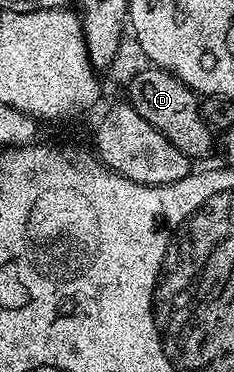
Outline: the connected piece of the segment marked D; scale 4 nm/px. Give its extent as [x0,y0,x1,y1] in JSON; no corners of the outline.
[127,65,215,161]

